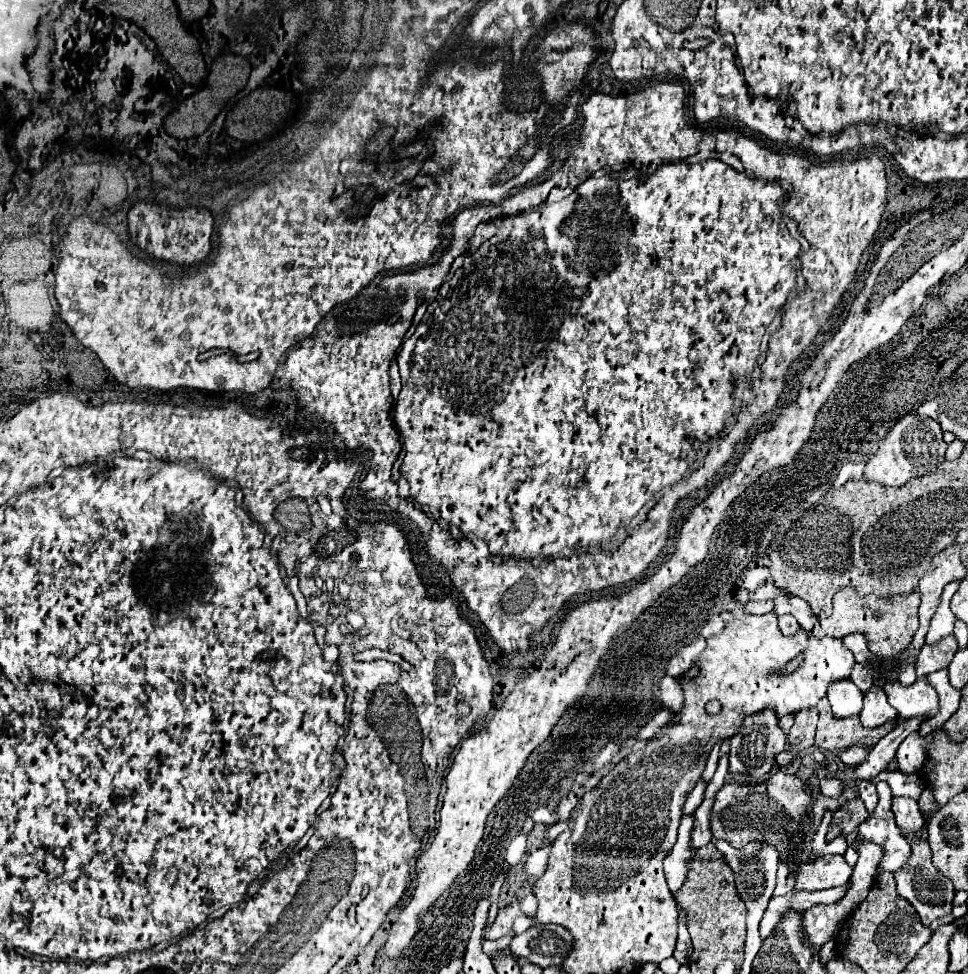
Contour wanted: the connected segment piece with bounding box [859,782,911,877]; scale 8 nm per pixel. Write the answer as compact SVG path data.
M887 782L877 784L877 794L879 794L879 804L871 812L871 816L859 826L859 836L863 840L875 842L877 846L883 848L883 858L877 866L875 877L881 872L895 872L905 864L909 858L909 842L901 838L900 830L895 826L895 818L891 812L891 788Z

